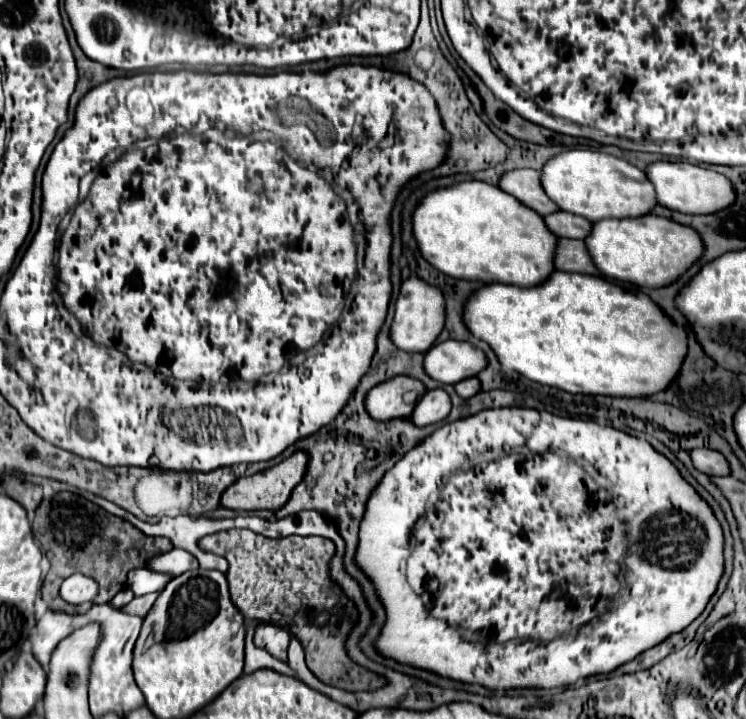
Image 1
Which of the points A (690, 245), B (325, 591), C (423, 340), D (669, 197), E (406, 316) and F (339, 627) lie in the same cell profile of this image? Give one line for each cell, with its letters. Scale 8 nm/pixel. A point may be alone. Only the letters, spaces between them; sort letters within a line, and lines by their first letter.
A
B F
C E
D

